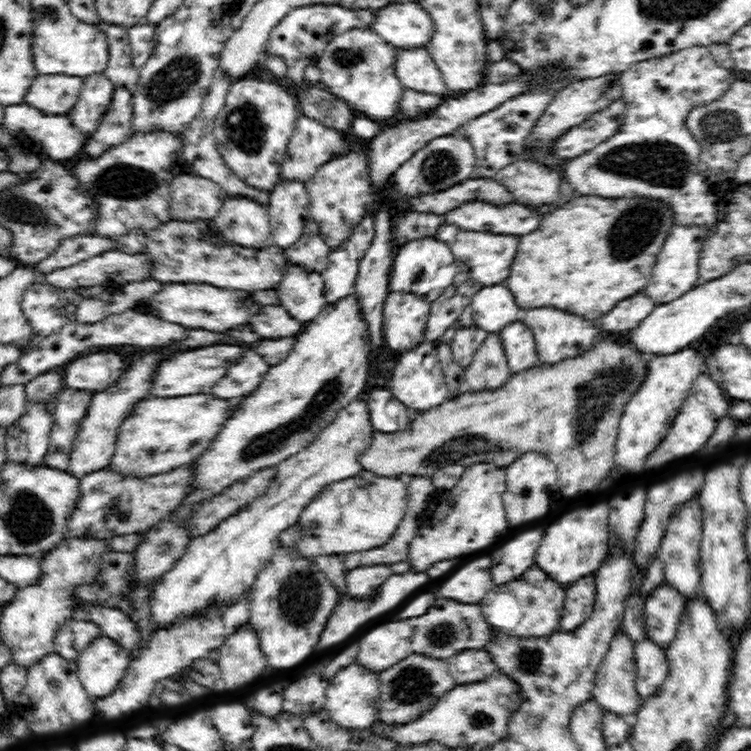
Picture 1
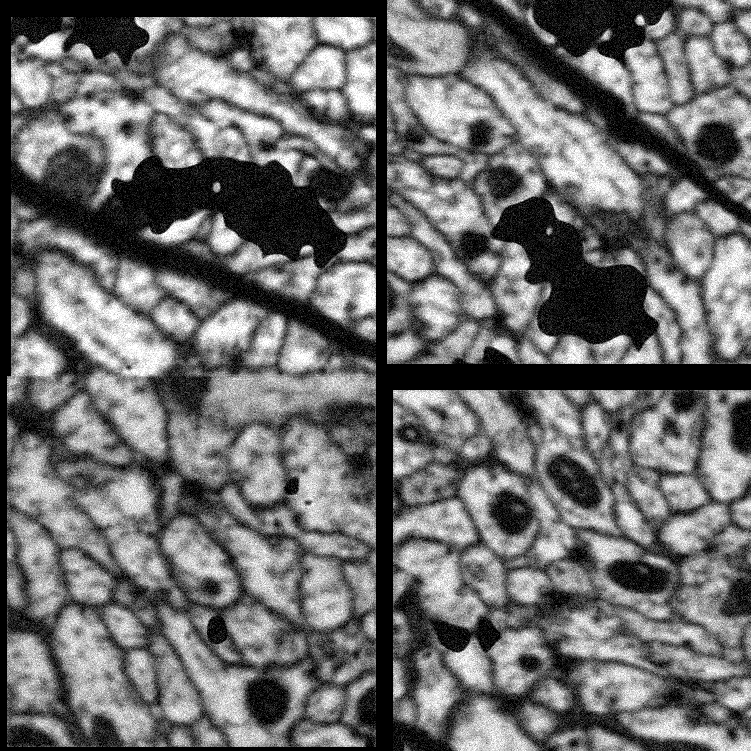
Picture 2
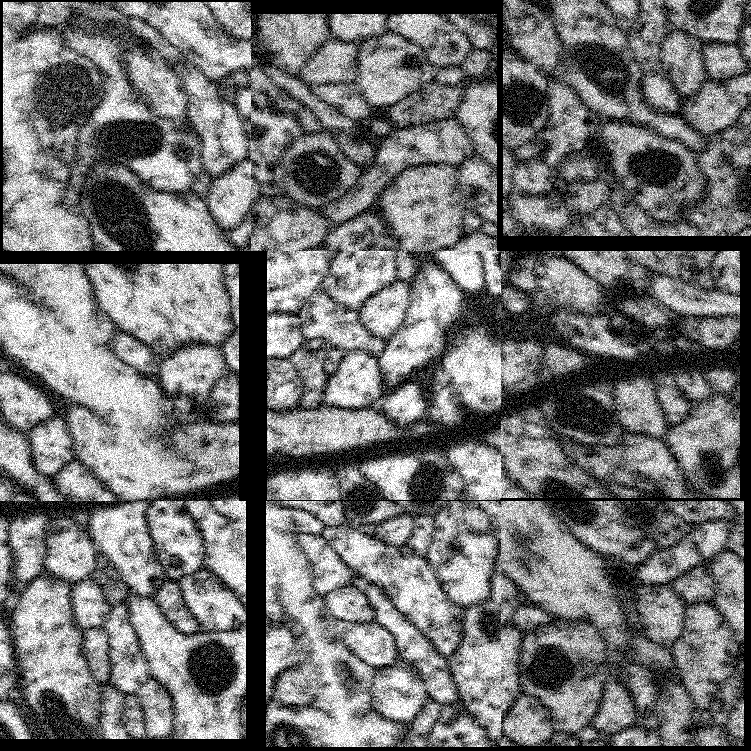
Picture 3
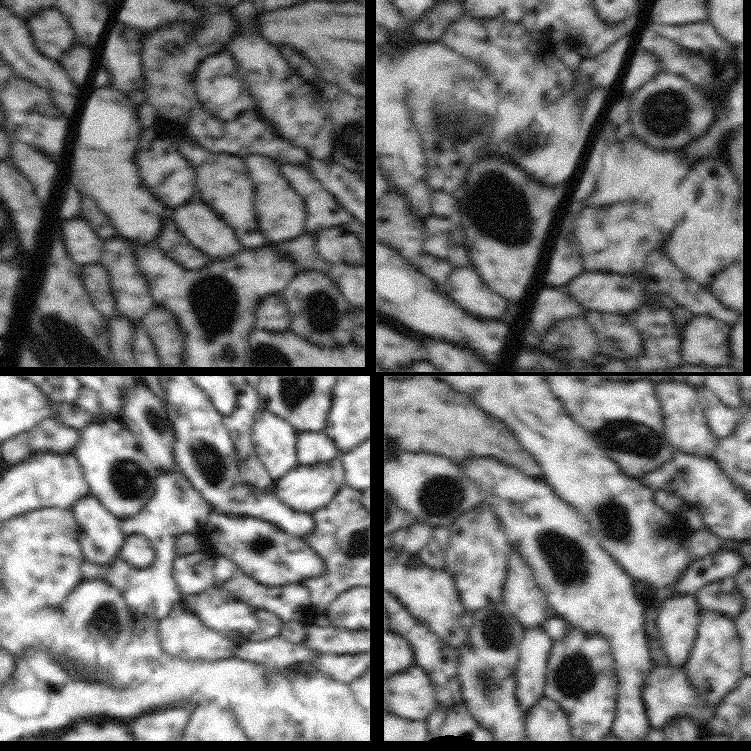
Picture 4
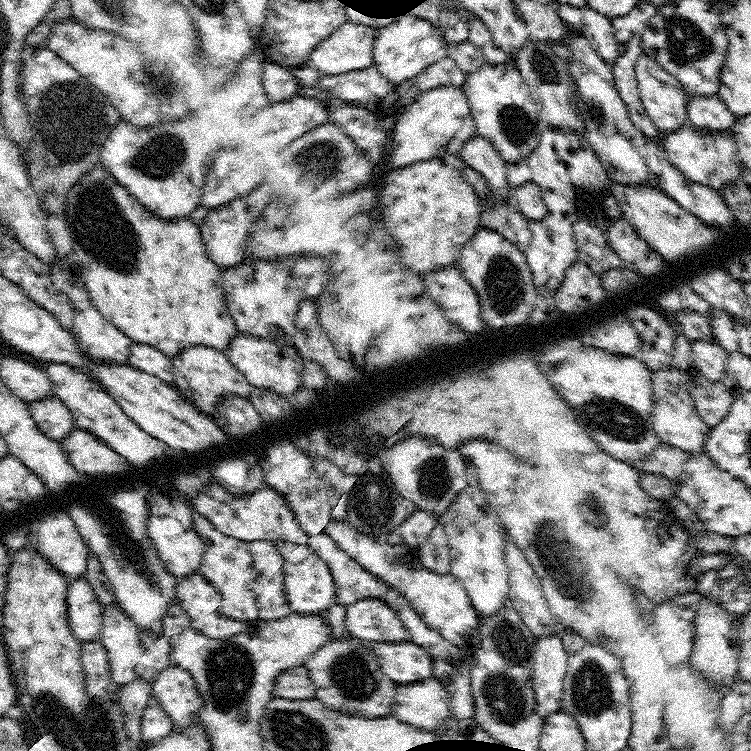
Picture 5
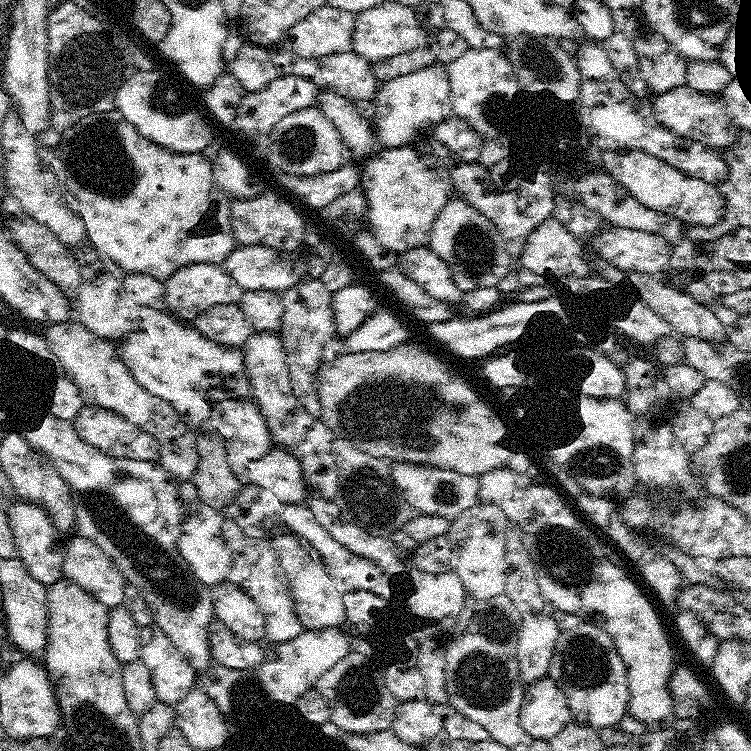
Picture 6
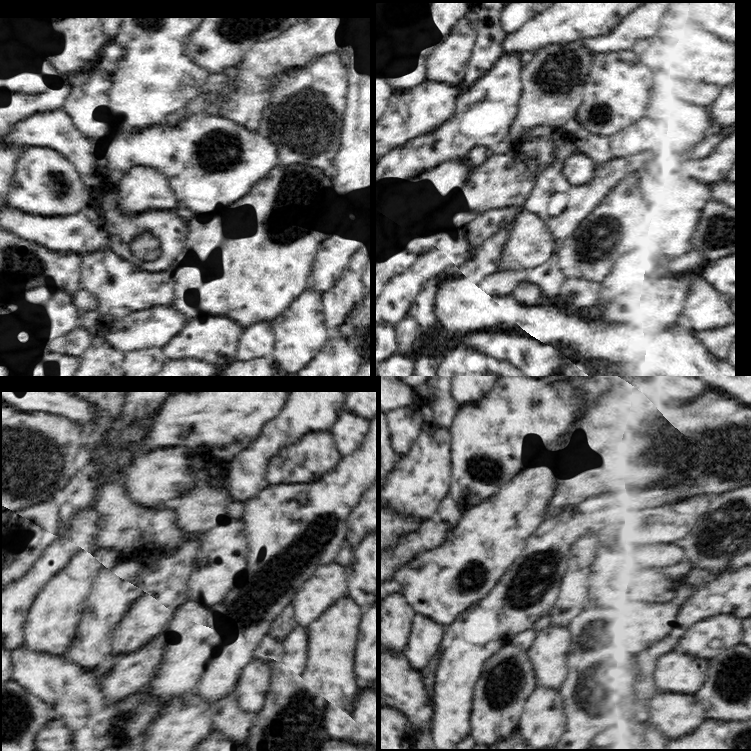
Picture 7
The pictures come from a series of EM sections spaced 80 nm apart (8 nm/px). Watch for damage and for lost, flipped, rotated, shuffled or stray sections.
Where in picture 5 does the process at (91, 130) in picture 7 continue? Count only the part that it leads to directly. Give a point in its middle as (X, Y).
(280, 84)

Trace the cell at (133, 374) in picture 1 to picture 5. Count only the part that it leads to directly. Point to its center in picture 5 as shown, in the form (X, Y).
(678, 426)

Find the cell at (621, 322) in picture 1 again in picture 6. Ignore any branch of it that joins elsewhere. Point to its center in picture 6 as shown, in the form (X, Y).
(141, 289)

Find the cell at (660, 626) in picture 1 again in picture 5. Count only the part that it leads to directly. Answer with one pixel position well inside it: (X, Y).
(86, 614)

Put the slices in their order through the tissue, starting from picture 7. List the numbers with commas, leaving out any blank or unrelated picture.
7, 6, 5, 4, 3, 2, 1

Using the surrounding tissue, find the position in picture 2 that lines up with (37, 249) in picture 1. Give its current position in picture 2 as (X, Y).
(729, 641)

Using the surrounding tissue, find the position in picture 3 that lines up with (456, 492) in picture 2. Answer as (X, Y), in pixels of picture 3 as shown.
(452, 115)

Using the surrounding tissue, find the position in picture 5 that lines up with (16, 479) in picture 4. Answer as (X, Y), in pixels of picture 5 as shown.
(407, 129)

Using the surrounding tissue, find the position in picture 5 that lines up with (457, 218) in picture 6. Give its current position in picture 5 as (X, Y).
(487, 239)

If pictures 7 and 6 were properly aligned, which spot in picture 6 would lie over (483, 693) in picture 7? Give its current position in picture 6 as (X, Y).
(615, 670)

